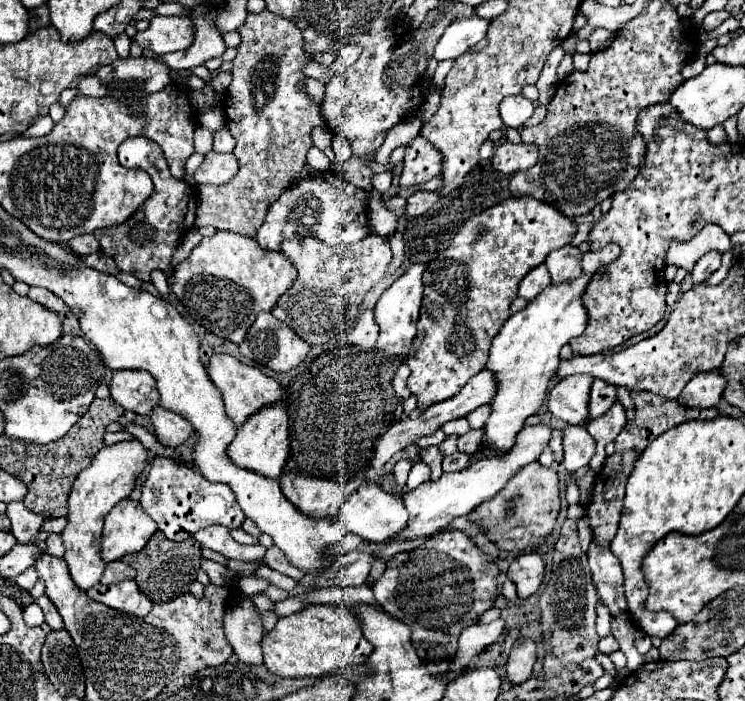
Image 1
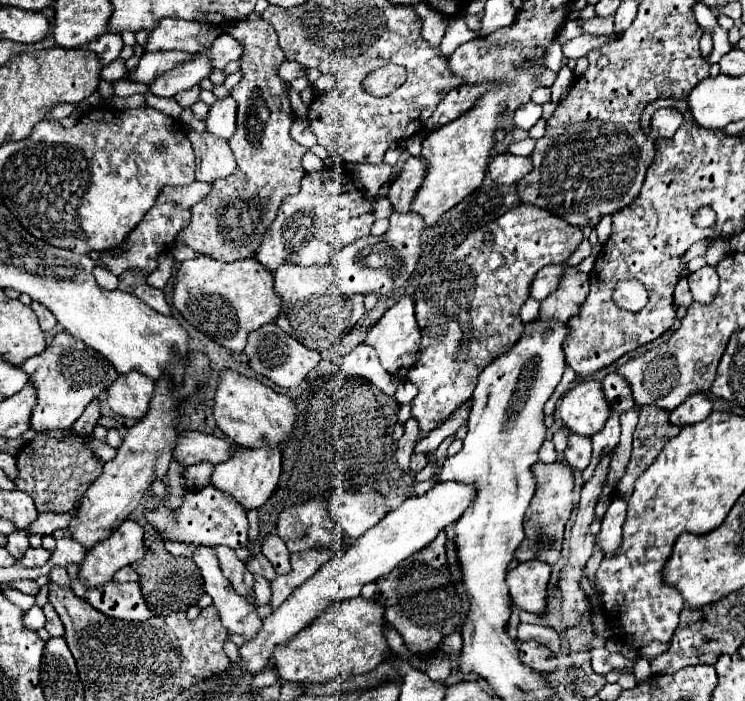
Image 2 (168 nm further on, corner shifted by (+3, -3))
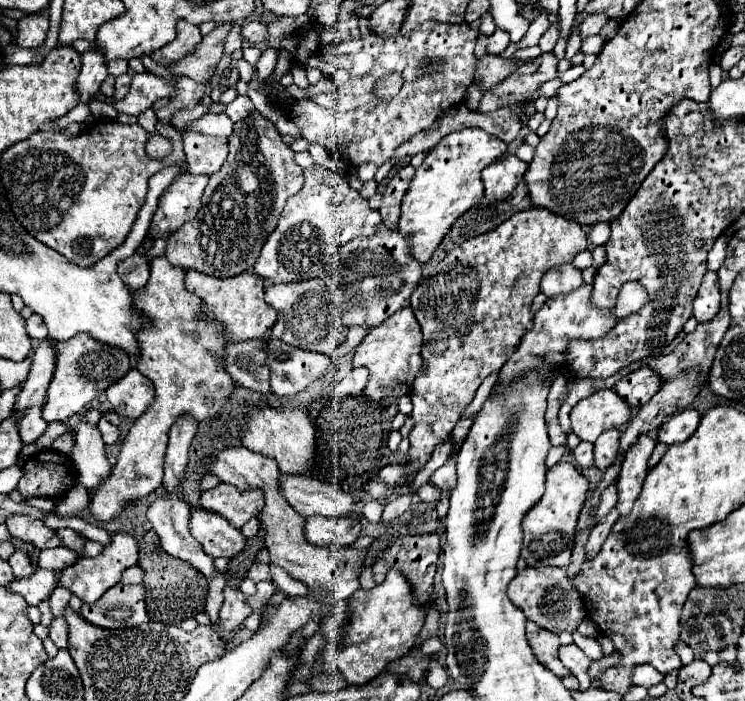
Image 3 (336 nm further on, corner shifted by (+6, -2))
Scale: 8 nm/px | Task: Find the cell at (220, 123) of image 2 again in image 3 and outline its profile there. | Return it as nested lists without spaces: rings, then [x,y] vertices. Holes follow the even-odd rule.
[[[238,95],[232,103],[226,105],[226,115],[228,115],[234,123],[240,121],[240,119],[246,119],[252,111],[254,111],[254,105],[252,105],[250,97],[246,97],[246,95]]]

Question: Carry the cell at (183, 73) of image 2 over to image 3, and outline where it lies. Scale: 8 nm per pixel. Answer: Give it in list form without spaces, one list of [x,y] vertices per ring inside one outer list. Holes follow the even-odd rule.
[[[140,73],[140,75],[134,75],[128,95],[122,101],[116,101],[114,107],[118,113],[140,115],[142,111],[152,107],[156,99],[170,97],[174,93],[174,87],[176,85],[168,85],[164,79],[152,73]]]

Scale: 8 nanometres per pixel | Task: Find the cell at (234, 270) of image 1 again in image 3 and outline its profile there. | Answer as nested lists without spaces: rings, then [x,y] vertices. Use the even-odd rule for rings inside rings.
[[[186,271],[186,289],[204,299],[206,313],[226,325],[232,343],[260,339],[276,323],[276,311],[264,301],[264,281],[248,271],[230,279],[214,279],[196,271]]]

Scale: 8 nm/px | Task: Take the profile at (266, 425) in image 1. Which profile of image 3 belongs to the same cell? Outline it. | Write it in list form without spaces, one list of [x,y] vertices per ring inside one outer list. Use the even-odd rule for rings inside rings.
[[[220,483],[218,487],[202,493],[200,505],[206,511],[222,515],[232,527],[240,529],[252,517],[258,517],[264,507],[264,495],[262,491],[238,491],[236,487]]]

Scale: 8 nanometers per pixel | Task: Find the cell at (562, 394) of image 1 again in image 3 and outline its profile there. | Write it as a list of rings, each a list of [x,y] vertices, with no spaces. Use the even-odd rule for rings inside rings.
[[[602,389],[574,405],[570,413],[572,433],[576,433],[582,441],[594,443],[600,433],[626,425],[630,417],[630,405],[622,401],[622,397],[618,397],[616,391]]]

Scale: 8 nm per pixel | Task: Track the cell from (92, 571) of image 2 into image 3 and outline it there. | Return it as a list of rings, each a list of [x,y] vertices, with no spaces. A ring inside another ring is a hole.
[[[118,533],[118,535],[112,535],[112,543],[108,547],[104,547],[102,555],[98,555],[98,557],[82,557],[82,559],[78,559],[76,565],[64,569],[60,573],[58,585],[66,587],[82,603],[94,603],[110,587],[114,587],[122,577],[122,571],[136,565],[136,561],[138,561],[138,541],[134,537],[130,537],[128,533]]]

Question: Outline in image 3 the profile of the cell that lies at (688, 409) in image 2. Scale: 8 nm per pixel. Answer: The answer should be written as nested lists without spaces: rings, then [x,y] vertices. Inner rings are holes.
[[[690,409],[690,411],[682,411],[678,415],[674,415],[674,419],[668,419],[658,431],[658,441],[664,445],[676,445],[676,443],[684,443],[686,439],[690,439],[690,435],[696,431],[700,423],[700,413]]]

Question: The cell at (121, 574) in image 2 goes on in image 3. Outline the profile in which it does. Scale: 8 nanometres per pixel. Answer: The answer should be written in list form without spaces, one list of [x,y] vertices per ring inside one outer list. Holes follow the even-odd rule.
[[[134,565],[134,567],[130,567],[130,569],[126,569],[126,571],[122,573],[122,583],[126,583],[126,585],[142,583],[142,577],[144,577],[144,571],[142,571],[138,565]]]

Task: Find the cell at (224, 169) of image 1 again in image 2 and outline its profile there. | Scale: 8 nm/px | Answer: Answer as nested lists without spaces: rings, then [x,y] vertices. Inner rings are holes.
[[[191,132],[189,140],[193,144],[195,158],[199,162],[197,170],[195,170],[195,180],[211,184],[219,178],[233,174],[235,156],[233,156],[227,140],[217,140],[215,136],[209,136],[207,132],[203,132],[203,134]]]

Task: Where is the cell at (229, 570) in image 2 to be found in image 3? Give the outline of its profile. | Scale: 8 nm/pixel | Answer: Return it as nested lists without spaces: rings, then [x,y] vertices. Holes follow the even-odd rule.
[[[226,585],[224,605],[220,609],[220,619],[218,619],[218,631],[220,631],[220,637],[226,645],[234,643],[236,629],[252,613],[252,609],[244,603],[244,599],[246,599],[246,595],[240,589],[234,589],[234,587]]]

